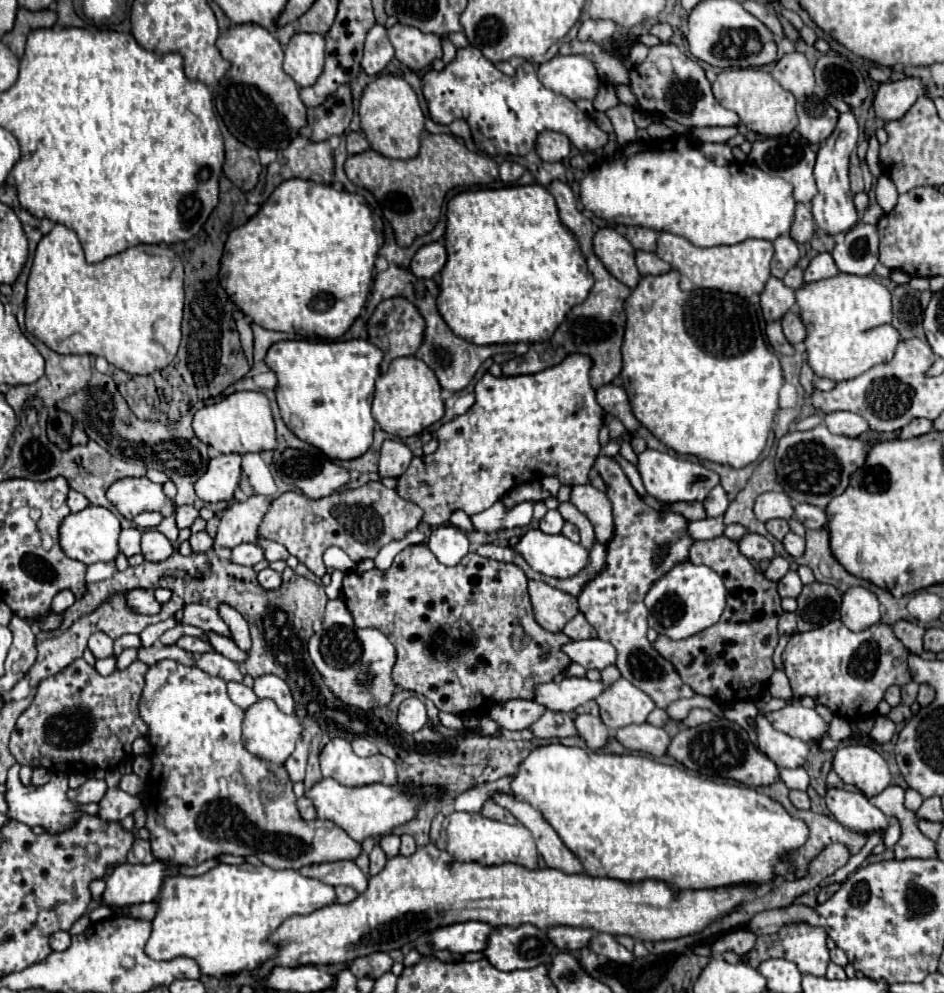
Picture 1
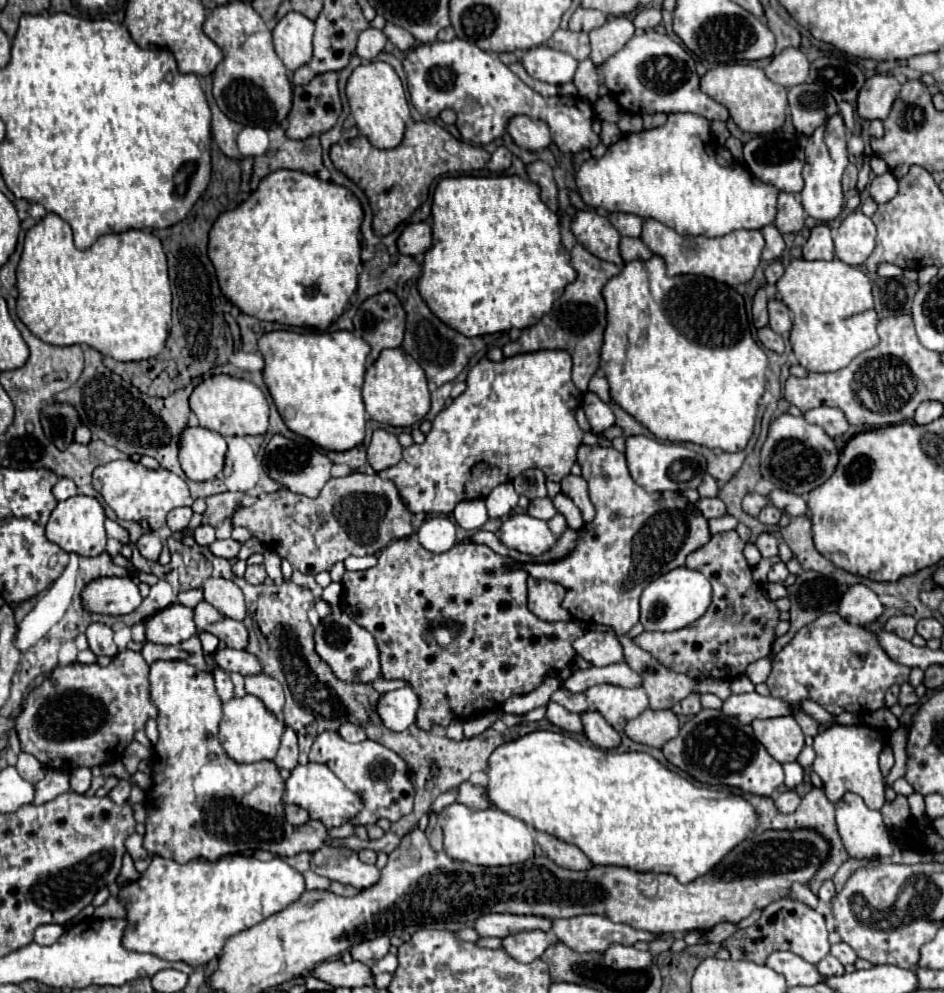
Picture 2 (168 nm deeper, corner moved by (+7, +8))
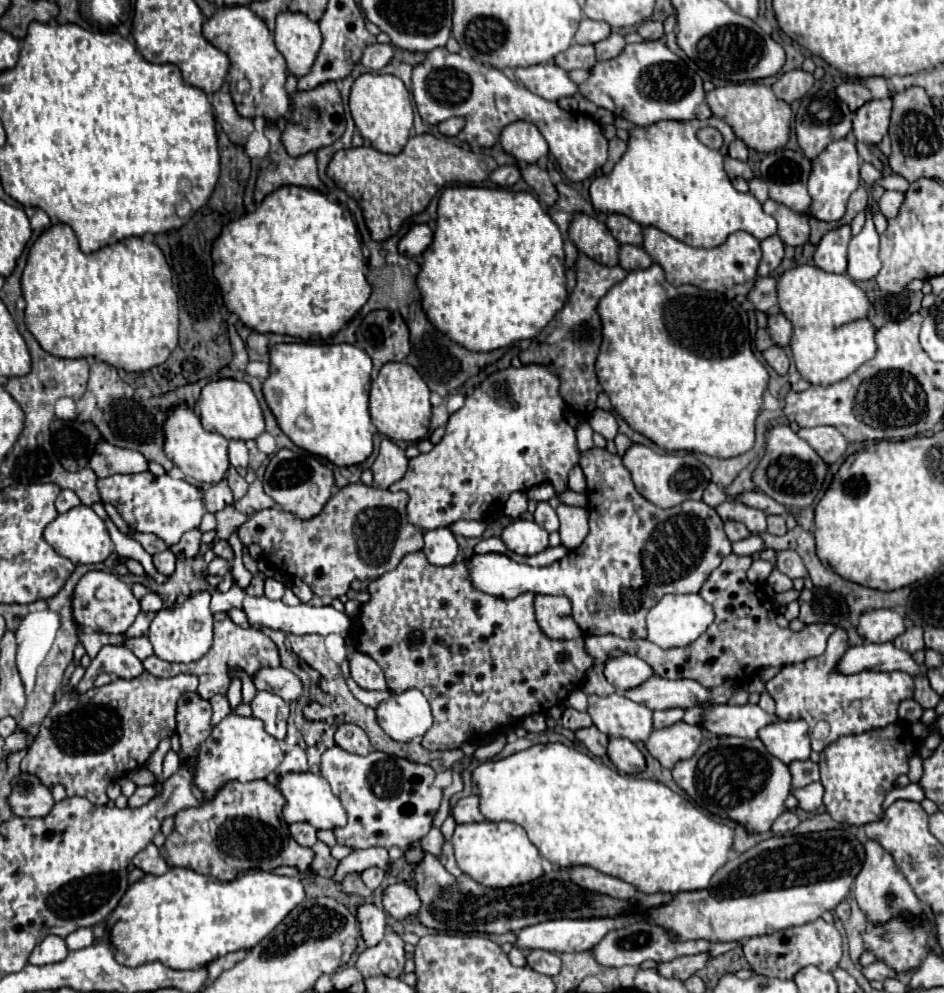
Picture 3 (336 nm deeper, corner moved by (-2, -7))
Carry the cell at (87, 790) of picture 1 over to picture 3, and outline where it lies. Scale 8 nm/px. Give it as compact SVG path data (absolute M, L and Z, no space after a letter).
M21 772L11 780L11 794L7 798L13 816L19 818L43 818L53 808L53 796L35 774Z

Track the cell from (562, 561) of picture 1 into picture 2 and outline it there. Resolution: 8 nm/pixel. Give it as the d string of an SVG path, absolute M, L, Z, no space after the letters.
M520 513L502 523L500 541L520 553L540 557L556 545L558 537L550 531L546 521L530 517L528 513Z

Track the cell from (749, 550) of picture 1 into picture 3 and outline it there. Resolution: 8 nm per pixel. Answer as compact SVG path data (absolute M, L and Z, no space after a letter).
M783 550L777 554L777 568L787 574L789 578L805 578L807 576L807 568L801 560L801 556L795 550Z

